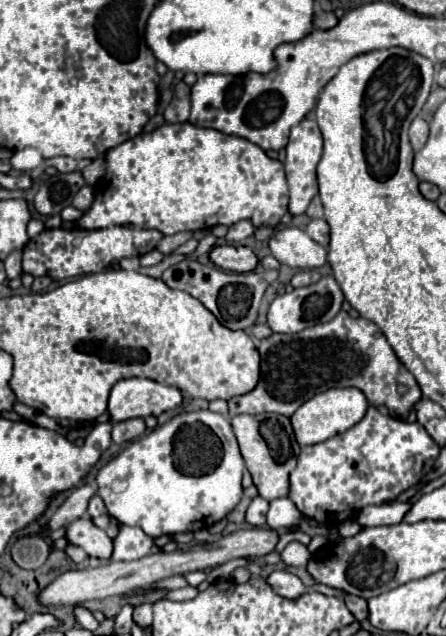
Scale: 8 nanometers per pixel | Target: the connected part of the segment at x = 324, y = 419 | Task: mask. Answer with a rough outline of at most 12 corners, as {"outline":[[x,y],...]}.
{"outline":[[356,387],[310,397],[292,415],[302,445],[354,427],[368,409]]}

